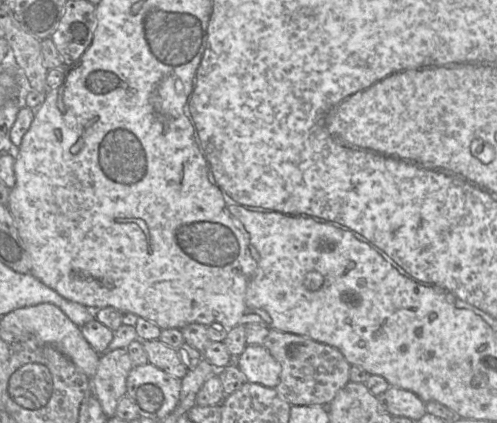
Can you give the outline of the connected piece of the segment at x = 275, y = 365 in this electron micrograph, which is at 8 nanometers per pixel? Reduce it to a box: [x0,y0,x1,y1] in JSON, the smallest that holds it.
[238,344,281,388]

